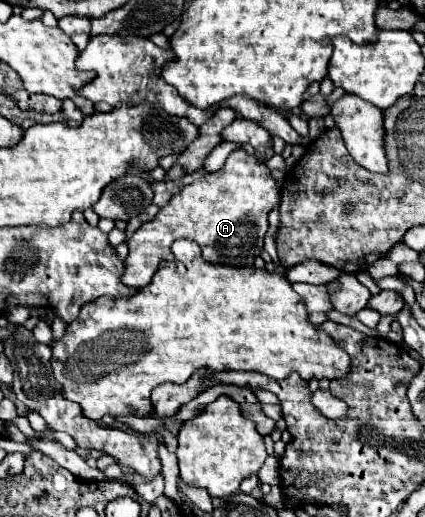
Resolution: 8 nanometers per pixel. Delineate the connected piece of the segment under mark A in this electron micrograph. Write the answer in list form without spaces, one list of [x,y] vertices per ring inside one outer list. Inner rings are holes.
[[[243,149],[233,151],[225,167],[217,173],[207,173],[203,179],[187,185],[181,189],[179,195],[175,195],[159,213],[153,221],[143,223],[133,237],[127,241],[129,245],[129,257],[125,259],[127,267],[123,273],[123,283],[129,287],[145,287],[149,285],[149,279],[153,279],[155,271],[163,261],[169,261],[171,257],[171,243],[175,239],[193,239],[199,243],[203,257],[211,263],[223,263],[223,265],[253,265],[255,257],[261,255],[263,251],[263,239],[269,229],[269,211],[279,205],[279,195],[281,183],[273,179],[271,169],[267,169],[263,163],[257,161],[255,155],[247,155]]]

